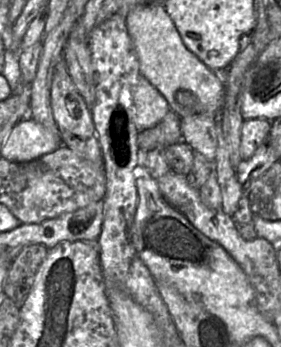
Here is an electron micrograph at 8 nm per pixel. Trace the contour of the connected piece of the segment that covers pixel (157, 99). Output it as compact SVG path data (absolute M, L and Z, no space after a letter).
M142 75L133 87L133 101L138 130L154 127L171 110L164 96Z

